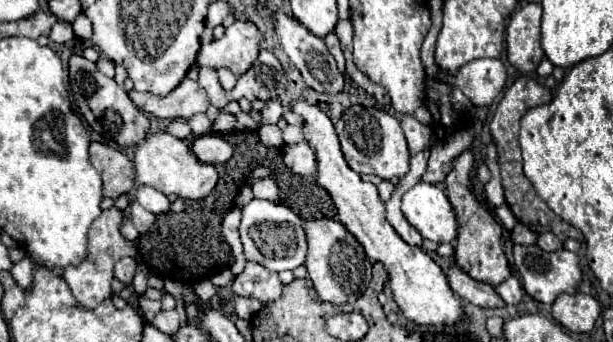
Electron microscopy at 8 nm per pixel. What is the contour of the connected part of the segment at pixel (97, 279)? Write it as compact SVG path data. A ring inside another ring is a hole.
M109 208L109 210L103 210L101 216L99 216L99 224L93 224L89 228L89 252L87 252L87 258L81 260L81 264L77 266L69 266L65 268L65 274L63 278L67 280L69 288L71 288L71 294L73 298L77 300L77 306L79 308L95 308L97 304L101 304L103 300L111 298L111 280L113 280L113 264L123 258L123 256L137 256L137 248L133 242L125 240L121 234L119 234L119 224L121 224L121 210L117 208Z

